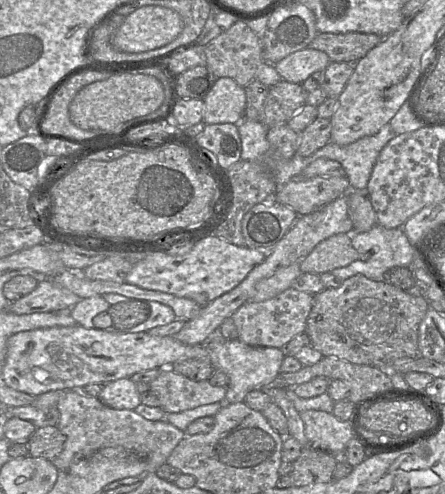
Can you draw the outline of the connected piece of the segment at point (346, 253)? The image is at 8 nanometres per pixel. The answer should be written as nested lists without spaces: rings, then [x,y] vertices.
[[[347,233],[333,235],[320,243],[300,262],[302,273],[331,272],[359,260],[359,253]]]

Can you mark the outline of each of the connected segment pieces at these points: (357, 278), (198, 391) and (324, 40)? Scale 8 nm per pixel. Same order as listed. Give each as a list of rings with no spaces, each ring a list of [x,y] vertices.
[[[356,274],[337,288],[325,288],[313,295],[305,332],[311,347],[323,356],[375,366],[391,377],[394,361],[420,356],[419,324],[428,309],[429,304],[422,295]]]
[[[155,368],[155,369],[161,369],[161,371],[159,376],[149,384],[149,387],[150,391],[157,396],[159,400],[159,407],[166,414],[173,412],[174,413],[182,412],[185,410],[196,408],[198,406],[220,402],[226,397],[225,387],[213,386],[212,384],[209,383],[208,380],[194,381],[186,376],[174,372],[171,368]]]
[[[319,33],[308,48],[326,53],[331,62],[357,62],[383,39],[373,33]]]

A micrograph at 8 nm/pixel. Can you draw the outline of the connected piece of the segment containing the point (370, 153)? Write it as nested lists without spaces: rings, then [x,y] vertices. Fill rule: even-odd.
[[[387,123],[376,134],[360,138],[348,145],[341,146],[333,142],[329,142],[310,157],[305,157],[305,160],[313,162],[318,158],[327,158],[338,161],[345,170],[345,176],[348,178],[350,183],[350,190],[355,192],[366,192],[367,184],[380,152],[395,136],[396,133],[392,126],[390,123]]]

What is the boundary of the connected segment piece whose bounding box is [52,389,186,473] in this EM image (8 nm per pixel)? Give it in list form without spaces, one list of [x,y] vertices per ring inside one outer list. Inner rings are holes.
[[[64,390],[56,405],[60,413],[58,428],[66,436],[62,452],[52,461],[59,470],[67,470],[72,463],[107,448],[118,447],[140,458],[146,464],[146,472],[156,472],[166,464],[174,448],[186,435],[166,420],[153,421],[131,409],[114,409],[98,397],[83,394],[81,390]]]

